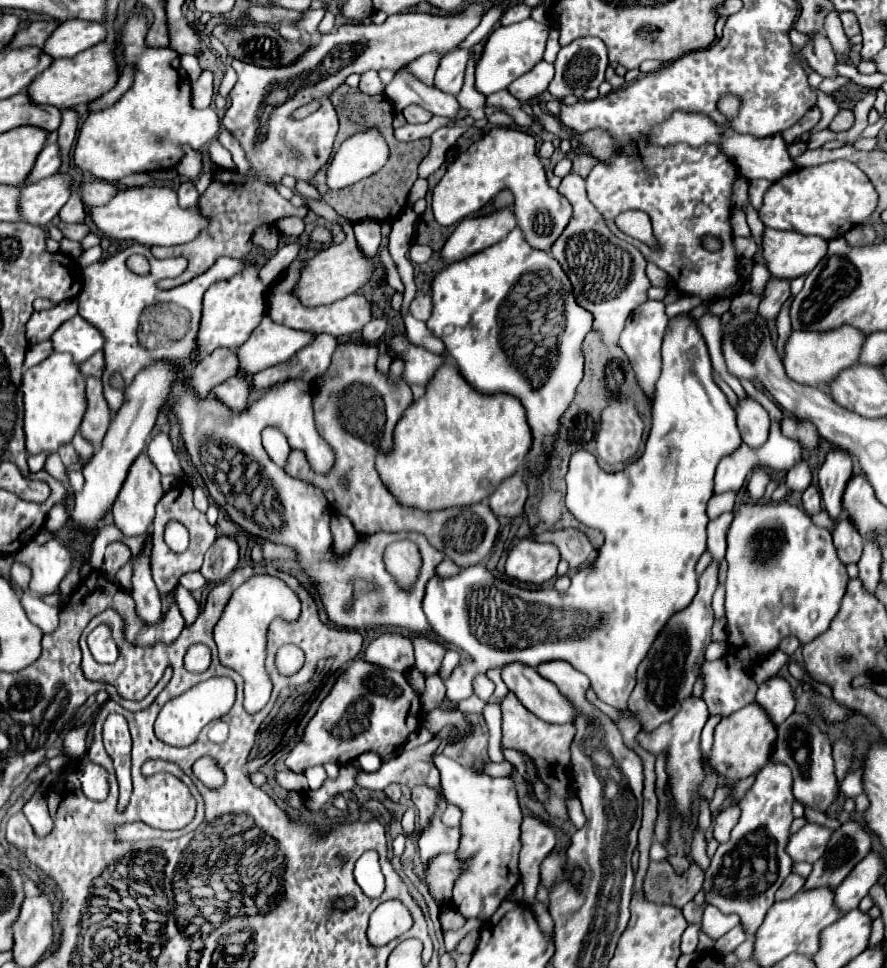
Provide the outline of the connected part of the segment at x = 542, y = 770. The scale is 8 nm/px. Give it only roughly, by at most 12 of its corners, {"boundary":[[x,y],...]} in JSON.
{"boundary":[[513,692],[501,702],[503,748],[533,760],[547,814],[569,820],[575,728],[547,724]]}

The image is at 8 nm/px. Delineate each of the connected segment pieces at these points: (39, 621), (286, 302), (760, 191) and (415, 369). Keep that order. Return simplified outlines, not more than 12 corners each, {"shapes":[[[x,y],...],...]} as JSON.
{"shapes":[[[25,592],[21,606],[45,634],[59,626],[59,606]],[[297,258],[267,292],[277,324],[337,338],[361,334],[371,304],[353,294],[305,308],[293,294]],[[749,180],[749,200],[761,206],[769,180]],[[401,332],[391,352],[405,360],[403,380],[425,386],[441,356],[411,344]]]}

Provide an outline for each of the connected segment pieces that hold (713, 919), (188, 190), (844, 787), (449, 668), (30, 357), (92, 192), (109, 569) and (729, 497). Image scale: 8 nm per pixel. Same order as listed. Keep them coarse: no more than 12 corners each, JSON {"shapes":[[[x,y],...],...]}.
{"shapes":[[[705,906],[701,928],[719,940],[739,918],[721,914],[715,906]],[[183,182],[177,190],[181,208],[197,204],[193,182]],[[849,770],[839,782],[839,792],[853,798],[863,792],[861,772]],[[447,650],[438,675],[445,678],[459,664],[459,652]],[[51,342],[29,346],[25,368],[43,362],[53,352]],[[95,180],[83,182],[83,202],[103,206],[113,198],[117,186]],[[111,542],[105,550],[101,574],[115,580],[121,566],[131,562],[131,550],[123,542]],[[733,492],[713,496],[707,504],[709,520],[735,506]]]}

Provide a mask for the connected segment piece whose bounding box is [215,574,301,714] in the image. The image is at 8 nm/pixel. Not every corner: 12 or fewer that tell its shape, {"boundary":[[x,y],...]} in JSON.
{"boundary":[[253,576],[215,626],[221,664],[245,680],[245,710],[271,696],[265,634],[301,602],[279,578]]}

